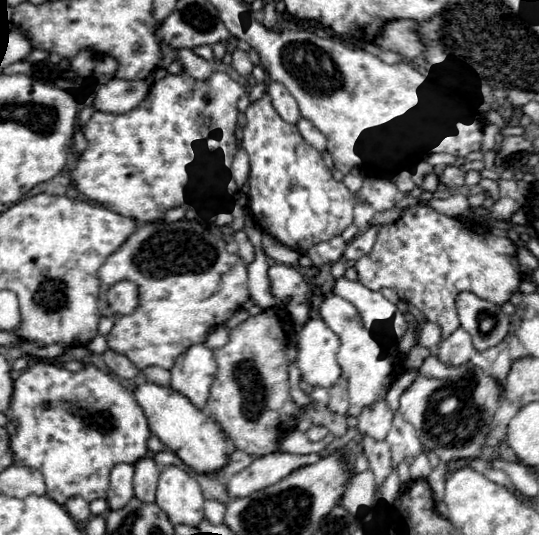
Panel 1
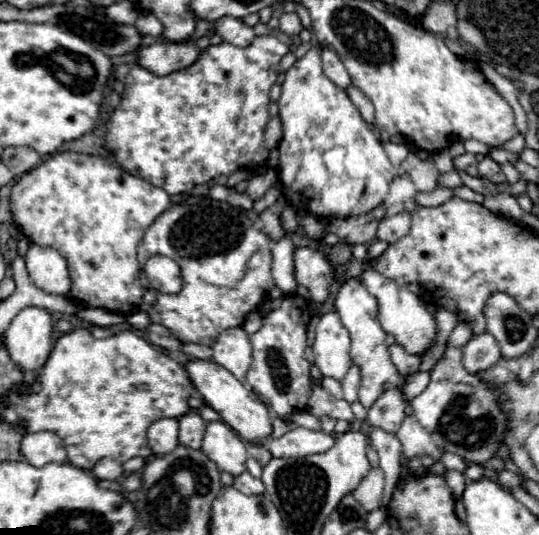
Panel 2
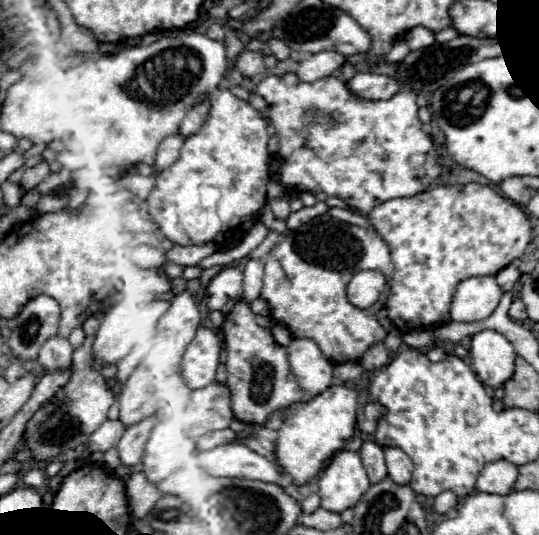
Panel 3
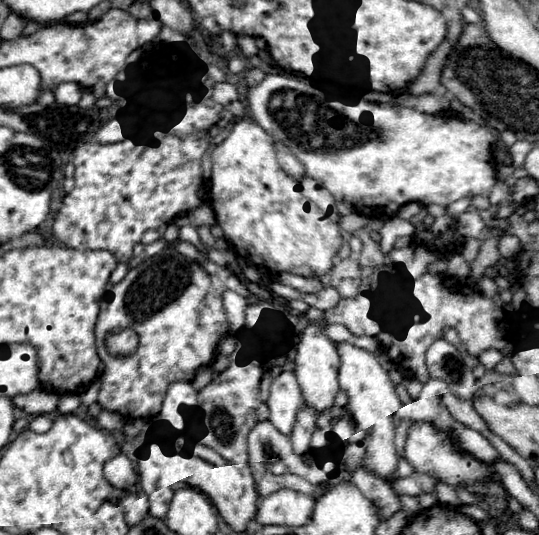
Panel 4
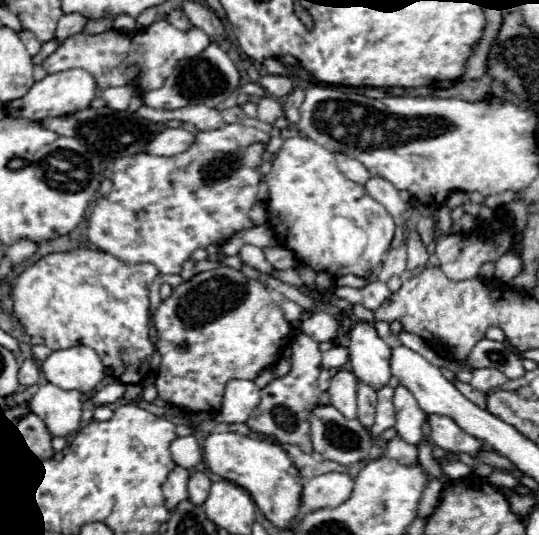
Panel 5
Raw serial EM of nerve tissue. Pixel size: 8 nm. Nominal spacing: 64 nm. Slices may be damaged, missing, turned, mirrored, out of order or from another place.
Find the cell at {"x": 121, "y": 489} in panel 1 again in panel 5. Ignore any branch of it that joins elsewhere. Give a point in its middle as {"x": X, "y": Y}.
{"x": 175, "y": 488}

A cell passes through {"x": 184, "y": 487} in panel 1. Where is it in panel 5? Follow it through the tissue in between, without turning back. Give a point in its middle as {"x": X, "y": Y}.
{"x": 229, "y": 506}

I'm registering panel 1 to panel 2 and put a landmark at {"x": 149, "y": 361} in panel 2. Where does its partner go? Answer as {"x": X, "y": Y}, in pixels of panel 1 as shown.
{"x": 106, "y": 392}

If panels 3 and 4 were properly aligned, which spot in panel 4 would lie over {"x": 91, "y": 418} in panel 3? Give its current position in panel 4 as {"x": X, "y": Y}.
{"x": 435, "y": 465}

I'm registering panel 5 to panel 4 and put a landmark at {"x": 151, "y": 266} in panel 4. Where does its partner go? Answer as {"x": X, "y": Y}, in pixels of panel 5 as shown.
{"x": 201, "y": 283}

